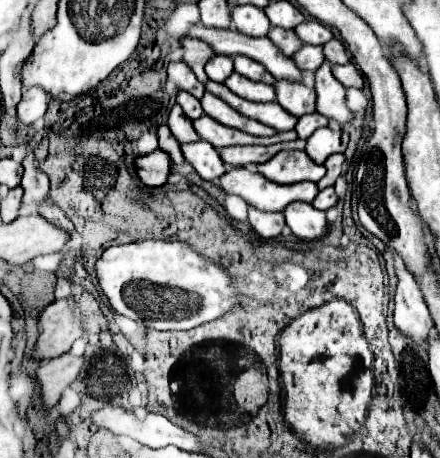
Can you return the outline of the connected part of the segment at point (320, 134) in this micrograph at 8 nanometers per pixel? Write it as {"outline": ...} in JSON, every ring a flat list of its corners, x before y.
{"outline":[[319,128,307,138,305,152,313,162,323,164,331,154,345,152,345,148,347,146,341,140,341,132,333,132,331,128]]}

